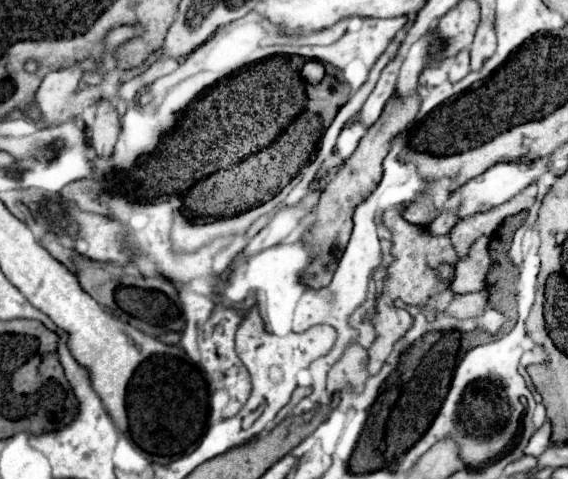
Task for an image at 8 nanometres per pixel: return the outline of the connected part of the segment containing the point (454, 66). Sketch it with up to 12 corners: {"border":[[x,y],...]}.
{"border":[[469,53],[449,61],[447,79],[461,81],[469,73]]}

